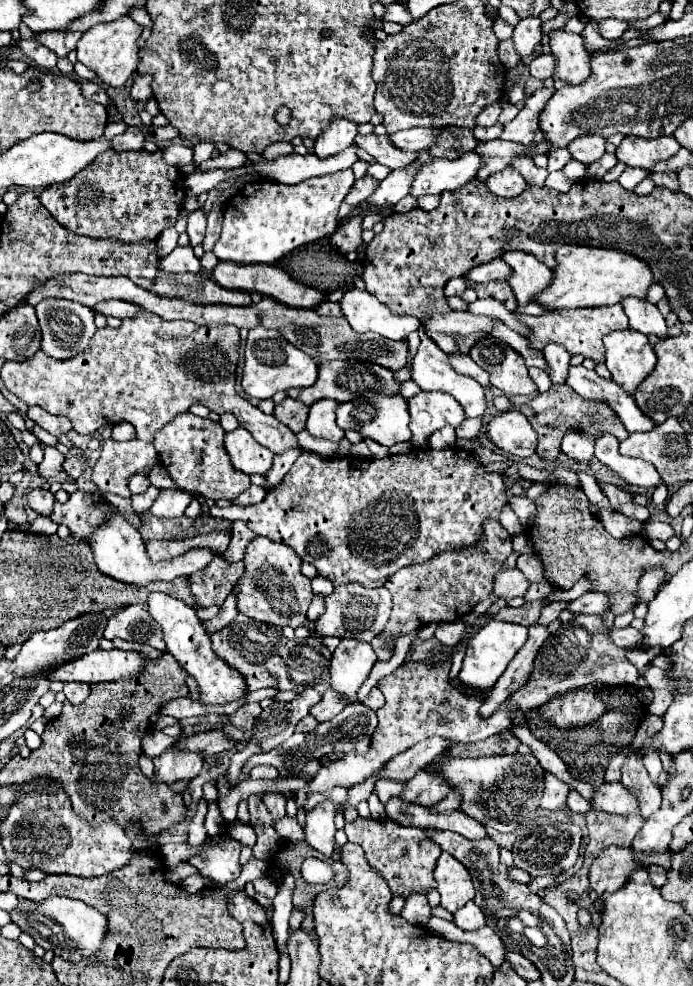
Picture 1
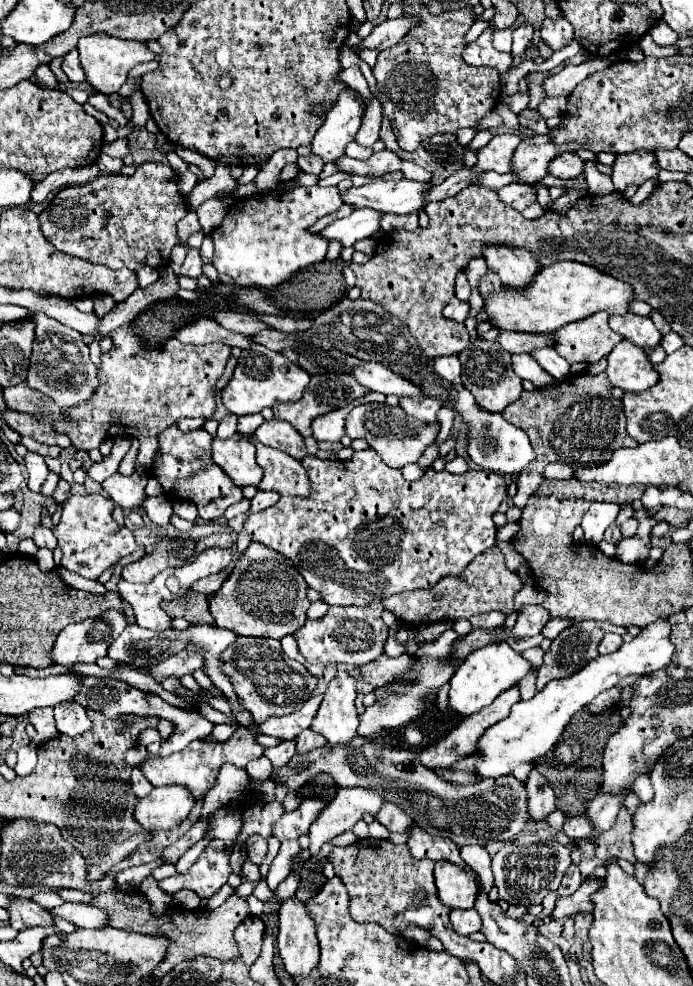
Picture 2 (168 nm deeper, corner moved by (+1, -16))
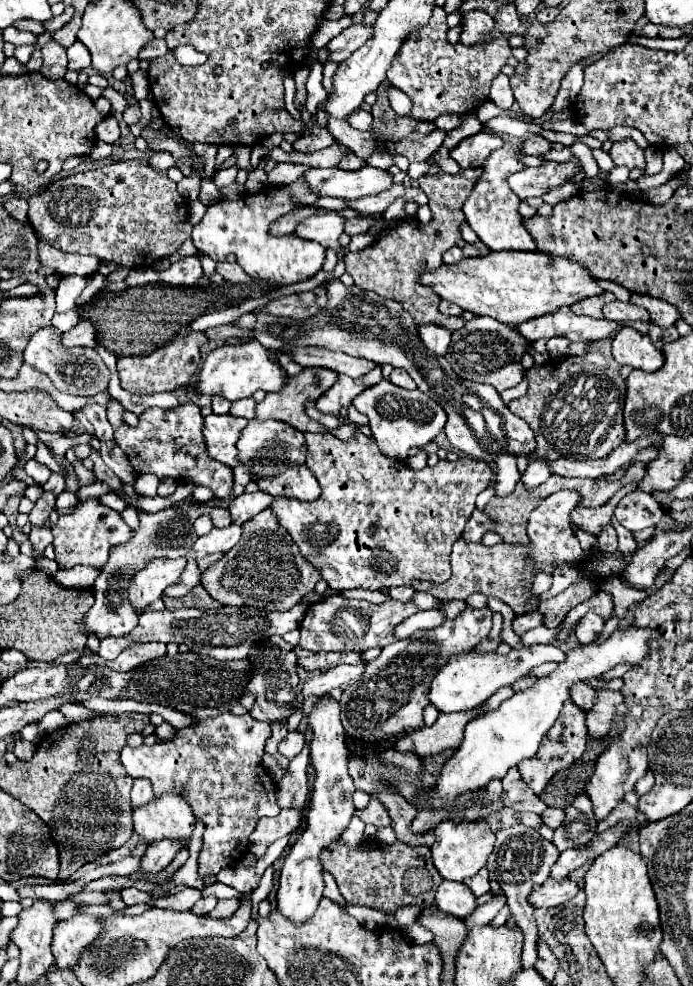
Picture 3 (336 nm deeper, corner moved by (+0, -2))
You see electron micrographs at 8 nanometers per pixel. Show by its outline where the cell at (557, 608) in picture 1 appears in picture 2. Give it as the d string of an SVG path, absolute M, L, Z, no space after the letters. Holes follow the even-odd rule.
M537 634L537 636L531 636L531 638L509 638L509 640L505 640L505 642L507 642L511 648L515 648L517 652L525 652L525 650L529 650L529 648L539 646L541 640L543 640L543 636Z

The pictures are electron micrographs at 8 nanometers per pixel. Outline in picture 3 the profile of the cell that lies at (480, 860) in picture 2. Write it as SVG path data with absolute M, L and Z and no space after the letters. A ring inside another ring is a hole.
M484 866L474 878L468 878L466 882L464 882L476 896L482 896L482 894L486 894L486 892L490 892L490 878L488 878L488 868Z

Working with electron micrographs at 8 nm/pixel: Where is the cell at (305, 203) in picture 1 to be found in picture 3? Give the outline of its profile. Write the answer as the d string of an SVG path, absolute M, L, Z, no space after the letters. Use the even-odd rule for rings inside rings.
M298 178L288 186L266 184L260 192L246 192L238 200L218 200L208 206L200 224L192 230L192 240L200 252L206 252L212 260L224 260L228 254L236 256L236 262L250 278L270 280L272 284L294 284L312 278L324 262L326 248L314 240L300 238L296 234L272 236L270 226L284 214L300 206L312 206L320 196L308 186L306 178Z

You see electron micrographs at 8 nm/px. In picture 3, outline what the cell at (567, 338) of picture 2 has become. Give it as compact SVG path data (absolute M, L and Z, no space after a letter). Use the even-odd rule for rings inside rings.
M592 296L592 298L586 298L586 300L570 306L570 308L572 308L574 314L584 314L584 316L590 316L590 318L604 318L602 316L604 304L606 304L604 296Z

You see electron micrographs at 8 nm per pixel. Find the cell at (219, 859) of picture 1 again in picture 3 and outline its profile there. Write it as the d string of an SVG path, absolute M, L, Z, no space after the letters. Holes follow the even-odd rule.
M224 712L214 718L198 720L190 728L178 730L170 740L158 740L154 746L140 744L136 748L124 746L120 760L126 772L134 778L148 778L154 786L154 794L164 794L168 790L178 792L188 800L192 806L192 812L206 824L204 830L204 846L200 850L198 858L198 874L218 874L222 868L230 866L238 858L242 858L242 852L248 848L248 836L256 828L258 820L264 816L276 816L280 812L280 806L276 802L276 784L272 776L262 766L264 746L270 738L270 724L254 720L248 714L234 716L230 712Z

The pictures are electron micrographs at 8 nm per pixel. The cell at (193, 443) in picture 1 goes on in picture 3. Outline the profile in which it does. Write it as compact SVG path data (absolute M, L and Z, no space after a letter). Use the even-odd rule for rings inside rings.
M182 404L174 410L148 408L140 414L140 422L136 428L122 424L114 432L114 438L138 474L150 472L156 474L160 480L174 478L182 484L194 482L198 486L210 488L214 498L230 498L234 488L234 474L228 466L222 466L222 462L214 462L214 458L210 458L202 430L204 418L200 414L200 406Z

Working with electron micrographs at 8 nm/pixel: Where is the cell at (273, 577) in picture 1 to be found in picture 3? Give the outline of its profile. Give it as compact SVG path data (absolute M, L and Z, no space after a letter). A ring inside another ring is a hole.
M268 508L250 518L250 522L244 522L240 542L202 574L202 586L222 606L254 606L270 612L290 610L314 590L318 580L320 574L310 562L304 562L298 546L274 522L274 514Z

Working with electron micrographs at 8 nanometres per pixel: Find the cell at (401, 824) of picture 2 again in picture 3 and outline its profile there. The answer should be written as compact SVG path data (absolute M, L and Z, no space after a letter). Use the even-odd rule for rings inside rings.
M370 798L368 806L364 810L356 810L356 814L366 822L366 824L374 824L378 828L382 826L390 826L390 816L388 810L384 808L384 804L378 798Z

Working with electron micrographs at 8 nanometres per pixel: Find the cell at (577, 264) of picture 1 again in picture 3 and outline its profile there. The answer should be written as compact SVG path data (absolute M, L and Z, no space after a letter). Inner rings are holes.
M538 250L490 252L488 256L462 258L462 262L454 266L444 264L434 272L426 272L420 282L432 286L442 300L454 302L476 316L490 316L498 322L514 326L604 292L584 264Z

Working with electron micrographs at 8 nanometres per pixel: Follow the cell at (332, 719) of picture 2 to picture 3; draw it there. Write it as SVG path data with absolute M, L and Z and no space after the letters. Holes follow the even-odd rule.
M330 694L318 698L306 722L314 732L310 742L310 762L316 768L314 792L306 814L306 830L292 844L284 860L284 866L280 870L280 888L278 888L278 910L284 918L292 920L294 924L306 924L314 916L324 890L320 850L322 846L328 846L334 838L338 838L346 830L356 810L352 802L352 794L356 792L356 786L352 776L348 774L348 746L346 746L346 730L340 718L340 702L334 700Z

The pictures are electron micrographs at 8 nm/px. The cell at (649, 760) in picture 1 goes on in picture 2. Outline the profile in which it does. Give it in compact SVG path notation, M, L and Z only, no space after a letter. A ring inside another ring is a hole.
M639 776L639 780L633 784L633 794L639 798L639 802L649 802L653 798L653 786L647 776Z

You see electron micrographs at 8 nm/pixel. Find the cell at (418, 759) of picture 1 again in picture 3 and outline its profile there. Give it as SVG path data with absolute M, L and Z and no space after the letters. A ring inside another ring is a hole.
M478 708L466 710L462 714L440 714L432 726L424 726L412 734L400 738L394 749L400 752L414 752L420 758L444 752L448 748L458 748L464 738L466 724L476 718Z

